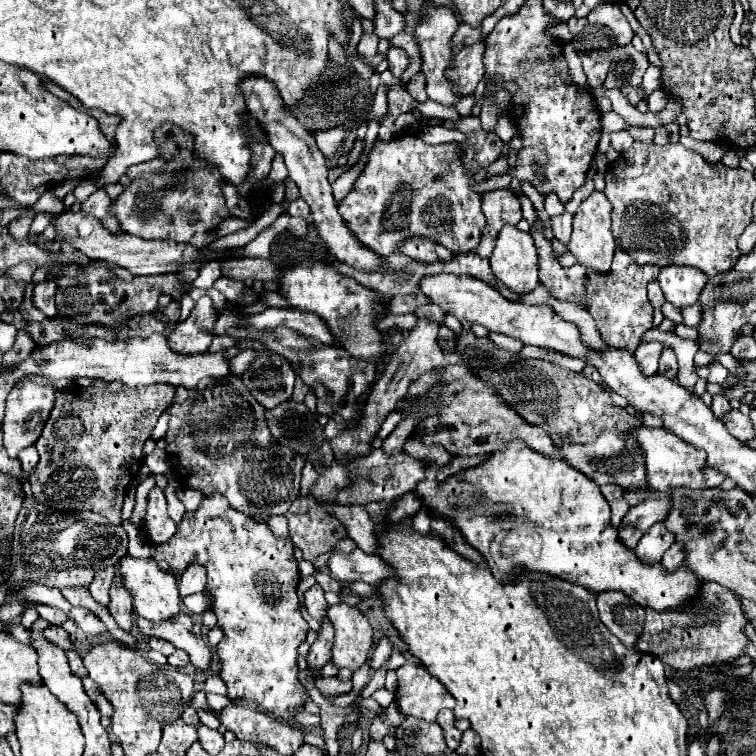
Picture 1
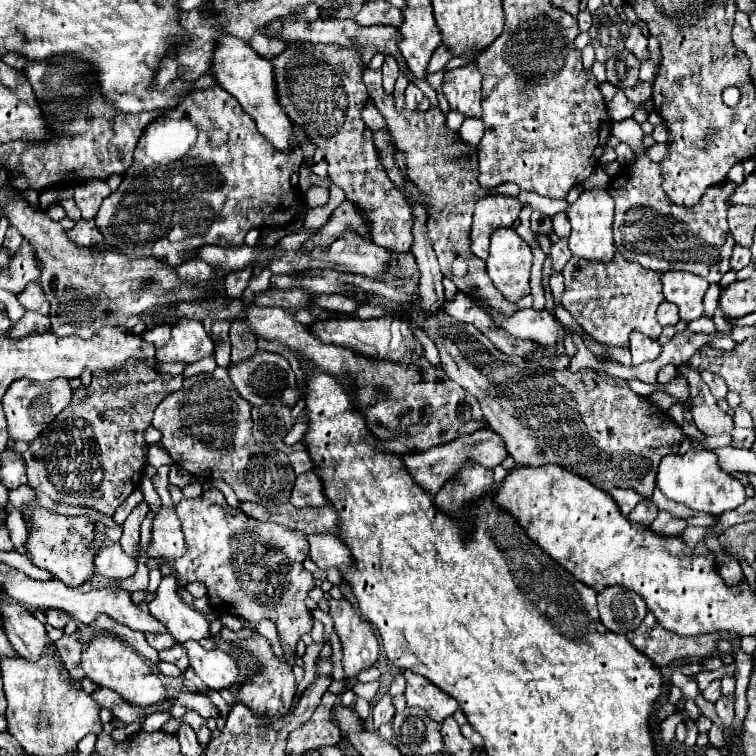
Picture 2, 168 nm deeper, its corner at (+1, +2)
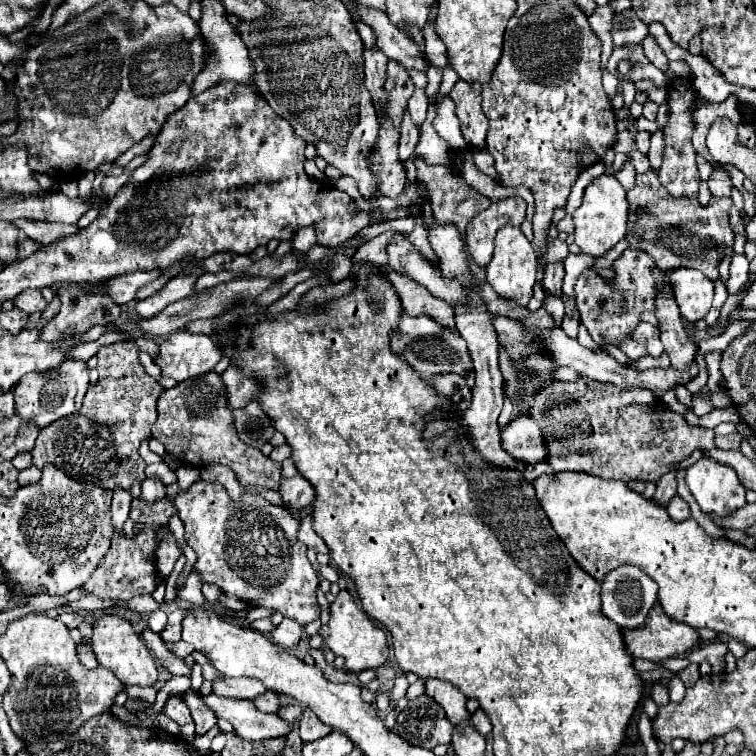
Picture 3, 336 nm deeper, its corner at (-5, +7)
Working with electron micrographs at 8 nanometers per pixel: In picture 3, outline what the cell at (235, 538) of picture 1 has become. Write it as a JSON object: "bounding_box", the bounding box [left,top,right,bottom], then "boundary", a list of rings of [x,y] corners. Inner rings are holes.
{"bounding_box":[175,481,319,625],"boundary":[[[197,481],[187,491],[179,491],[175,507],[185,525],[185,541],[197,553],[195,571],[203,581],[215,583],[223,593],[239,597],[249,607],[267,607],[293,617],[299,625],[309,625],[319,619],[319,577],[307,559],[307,547],[297,539],[299,521],[289,513],[289,509],[275,507],[255,495],[243,495],[239,501],[233,501],[221,483],[209,481]]]}

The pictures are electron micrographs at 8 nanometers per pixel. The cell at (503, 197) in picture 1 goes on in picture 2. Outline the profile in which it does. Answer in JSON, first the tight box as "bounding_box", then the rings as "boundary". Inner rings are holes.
{"bounding_box":[471,196,521,260],"boundary":[[[487,196],[475,206],[475,216],[471,224],[471,252],[487,260],[489,236],[497,228],[511,228],[521,212],[521,204],[513,196]]]}

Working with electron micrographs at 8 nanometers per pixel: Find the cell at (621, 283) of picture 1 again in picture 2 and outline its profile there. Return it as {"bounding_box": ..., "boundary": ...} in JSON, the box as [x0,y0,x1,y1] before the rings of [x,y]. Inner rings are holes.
{"bounding_box":[561,252,665,348],"boundary":[[[619,252],[615,253],[608,265],[605,264],[603,270],[605,270],[603,276],[601,274],[591,276],[591,262],[575,256],[573,260],[567,262],[563,270],[565,294],[561,300],[565,310],[569,310],[571,316],[579,322],[579,326],[583,326],[583,330],[601,344],[629,348],[629,334],[633,330],[657,338],[661,334],[661,324],[657,322],[655,312],[659,304],[665,302],[665,296],[661,292],[661,280],[659,280],[661,274],[643,270],[639,263],[624,259]]]}

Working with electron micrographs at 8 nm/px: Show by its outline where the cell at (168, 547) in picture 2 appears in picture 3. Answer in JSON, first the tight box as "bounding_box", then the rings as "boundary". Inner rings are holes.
{"bounding_box":[157,527,183,575],"boundary":[[[159,527],[157,533],[157,571],[161,571],[161,575],[171,575],[175,561],[183,555],[183,549],[179,545],[179,541],[175,539],[173,531],[169,527]]]}

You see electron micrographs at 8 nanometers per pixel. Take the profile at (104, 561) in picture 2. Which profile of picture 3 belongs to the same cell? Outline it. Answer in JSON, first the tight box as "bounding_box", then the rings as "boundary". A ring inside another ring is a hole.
{"bounding_box":[111,489,131,531],"boundary":[[[117,489],[117,493],[113,495],[113,503],[111,503],[111,525],[115,531],[123,531],[123,523],[129,515],[129,509],[131,509],[129,491]]]}

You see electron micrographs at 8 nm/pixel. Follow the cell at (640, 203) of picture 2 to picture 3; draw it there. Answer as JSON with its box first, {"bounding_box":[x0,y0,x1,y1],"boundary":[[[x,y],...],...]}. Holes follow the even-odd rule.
{"bounding_box":[627,169,735,281],"boundary":[[[649,169],[641,175],[637,175],[637,183],[633,189],[627,191],[629,201],[629,219],[627,219],[627,235],[631,247],[637,247],[645,253],[649,253],[657,267],[677,269],[677,267],[691,267],[699,269],[705,277],[711,281],[719,279],[719,263],[723,257],[733,255],[733,243],[735,233],[729,225],[729,209],[731,199],[713,199],[713,205],[707,207],[695,207],[695,213],[687,213],[681,225],[671,223],[671,195],[665,191],[665,187],[657,179],[657,171]]]}

